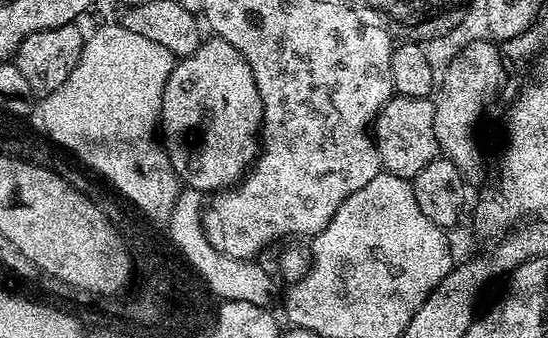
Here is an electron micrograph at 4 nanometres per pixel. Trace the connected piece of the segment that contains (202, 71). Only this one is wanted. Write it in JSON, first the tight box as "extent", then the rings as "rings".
{"extent":[160,36,261,195],"rings":[[[211,36],[203,40],[193,55],[181,58],[175,64],[164,87],[160,129],[164,134],[164,148],[174,174],[185,188],[197,189],[203,195],[210,195],[217,190],[237,185],[258,155],[261,127],[260,91],[256,89],[252,67],[248,67],[242,50],[232,47],[232,43],[222,37]]]}

